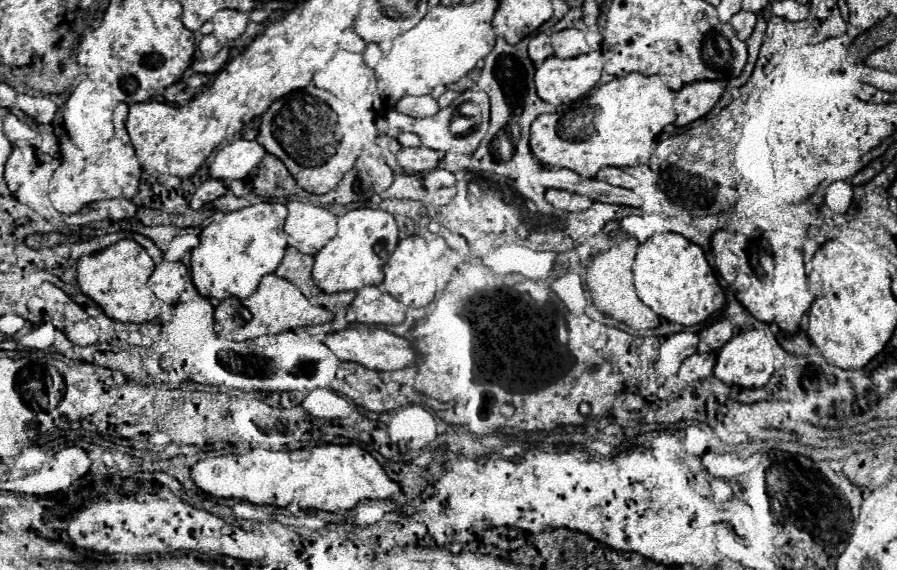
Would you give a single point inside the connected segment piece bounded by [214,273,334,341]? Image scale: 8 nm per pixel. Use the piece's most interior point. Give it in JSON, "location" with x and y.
{"location":[277,304]}

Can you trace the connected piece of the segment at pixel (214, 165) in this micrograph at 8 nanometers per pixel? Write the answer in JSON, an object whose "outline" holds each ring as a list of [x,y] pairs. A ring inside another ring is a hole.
{"outline":[[[236,137],[230,143],[222,143],[210,157],[208,177],[216,181],[244,179],[260,161],[264,149],[256,141],[244,141]]]}

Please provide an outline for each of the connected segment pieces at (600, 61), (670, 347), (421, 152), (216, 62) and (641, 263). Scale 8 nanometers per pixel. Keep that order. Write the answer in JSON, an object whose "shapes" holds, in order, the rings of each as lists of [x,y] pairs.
{"shapes":[[[[590,51],[588,55],[578,55],[572,59],[560,59],[558,55],[548,57],[536,73],[536,87],[538,87],[538,95],[552,103],[552,105],[560,105],[560,103],[568,103],[576,97],[580,97],[582,93],[586,93],[588,89],[592,89],[600,77],[602,77],[602,67],[604,67],[604,53],[602,51]]],[[[678,331],[662,339],[658,355],[658,371],[662,375],[676,375],[680,363],[698,351],[700,337],[694,331]]],[[[404,147],[398,155],[398,161],[406,173],[414,173],[414,171],[422,173],[422,171],[430,171],[430,169],[440,167],[442,159],[440,159],[440,153],[432,151],[430,147],[418,147],[418,149]]],[[[218,51],[214,57],[210,57],[210,59],[198,59],[198,61],[192,61],[192,71],[196,71],[196,73],[214,73],[214,71],[218,71],[220,67],[222,67],[222,63],[226,61],[226,57],[228,57],[228,53],[226,51]]],[[[656,233],[640,243],[636,261],[632,265],[632,275],[640,301],[648,305],[658,317],[678,325],[700,323],[716,309],[722,299],[712,269],[704,259],[702,247],[678,233]]]]}

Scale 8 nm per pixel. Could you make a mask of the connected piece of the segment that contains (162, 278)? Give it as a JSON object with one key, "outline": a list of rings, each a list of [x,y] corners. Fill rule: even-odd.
{"outline":[[[164,259],[152,273],[148,285],[156,293],[158,299],[162,299],[168,305],[174,305],[178,303],[178,297],[184,291],[186,275],[188,275],[188,267],[182,261]]]}

